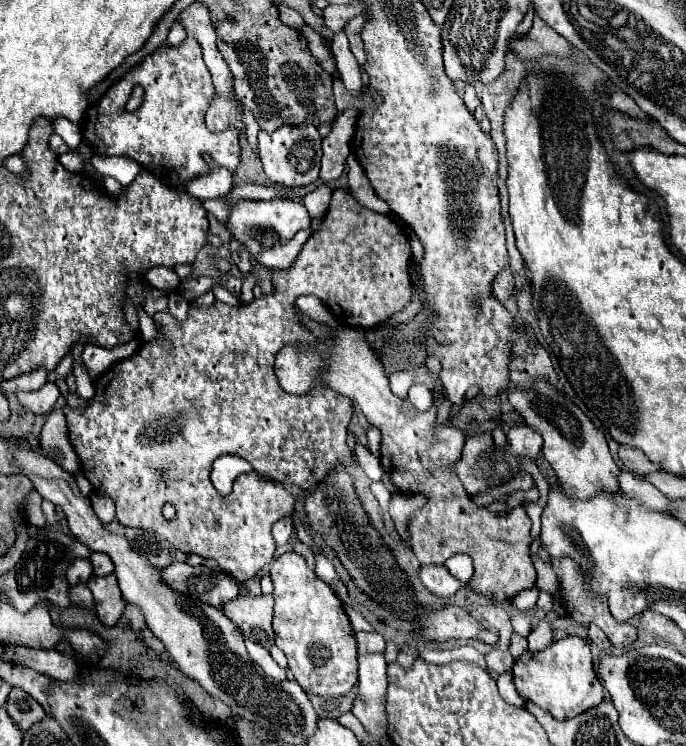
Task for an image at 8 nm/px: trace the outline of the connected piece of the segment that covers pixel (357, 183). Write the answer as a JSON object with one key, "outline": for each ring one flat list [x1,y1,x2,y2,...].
{"outline":[[349,155,347,165,349,168,348,180,351,194,361,205,373,209,373,187,371,187,371,183,369,183,363,167,361,167,359,161,355,159,355,155]]}

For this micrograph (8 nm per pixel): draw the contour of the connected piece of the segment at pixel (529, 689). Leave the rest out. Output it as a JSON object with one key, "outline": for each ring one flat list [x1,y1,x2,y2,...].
{"outline":[[581,637,559,639,551,647,537,653,525,651,513,665,513,679,517,693,523,699,541,705,559,721,581,715,603,701,603,685,593,671,589,641]]}

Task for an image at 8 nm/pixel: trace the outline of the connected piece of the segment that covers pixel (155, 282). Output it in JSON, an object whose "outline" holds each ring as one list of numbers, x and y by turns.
{"outline":[[157,267,157,269,151,269,147,273,151,285,163,293,171,293,179,287,179,277,175,275,173,269,165,269,165,267]]}

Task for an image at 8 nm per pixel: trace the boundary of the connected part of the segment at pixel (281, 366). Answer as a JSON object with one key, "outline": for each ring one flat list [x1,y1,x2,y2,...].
{"outline":[[349,327,337,329,329,339,319,339,315,347,285,345,277,353,275,375,281,389,289,395,305,395,313,387,313,379,321,379,329,389,351,399,367,421,379,427,381,465,393,485,411,493,431,495,429,503,419,509,409,523,413,553,421,565,445,563,457,553,467,553,475,567,469,589,491,603,509,601,523,589,531,589,535,585,537,573,529,555,531,519,527,511,523,507,514,507,508,515,497,517,487,509,479,509,469,499,459,479,449,471,449,467,461,459,465,435,461,429,451,425,441,429,435,427,435,405,421,413,409,401,391,393,385,369,375,351,367,345,363,331]]}

